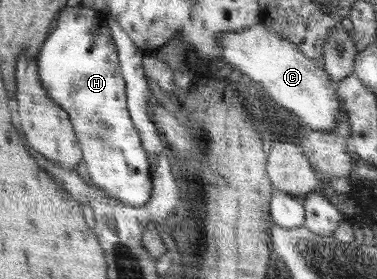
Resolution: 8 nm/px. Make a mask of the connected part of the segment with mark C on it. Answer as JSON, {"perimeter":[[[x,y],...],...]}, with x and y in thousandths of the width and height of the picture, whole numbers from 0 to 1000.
{"perimeter":[[[695,79],[637,111],[634,122],[594,125],[594,140],[584,140],[584,158],[597,222],[610,226],[618,247],[642,254],[647,269],[690,294],[700,326],[711,326],[711,341],[732,369],[743,369],[796,423],[806,466],[862,473],[894,444],[902,362],[875,315],[875,269],[838,237],[833,215],[809,201],[785,158],[743,140]]]}

